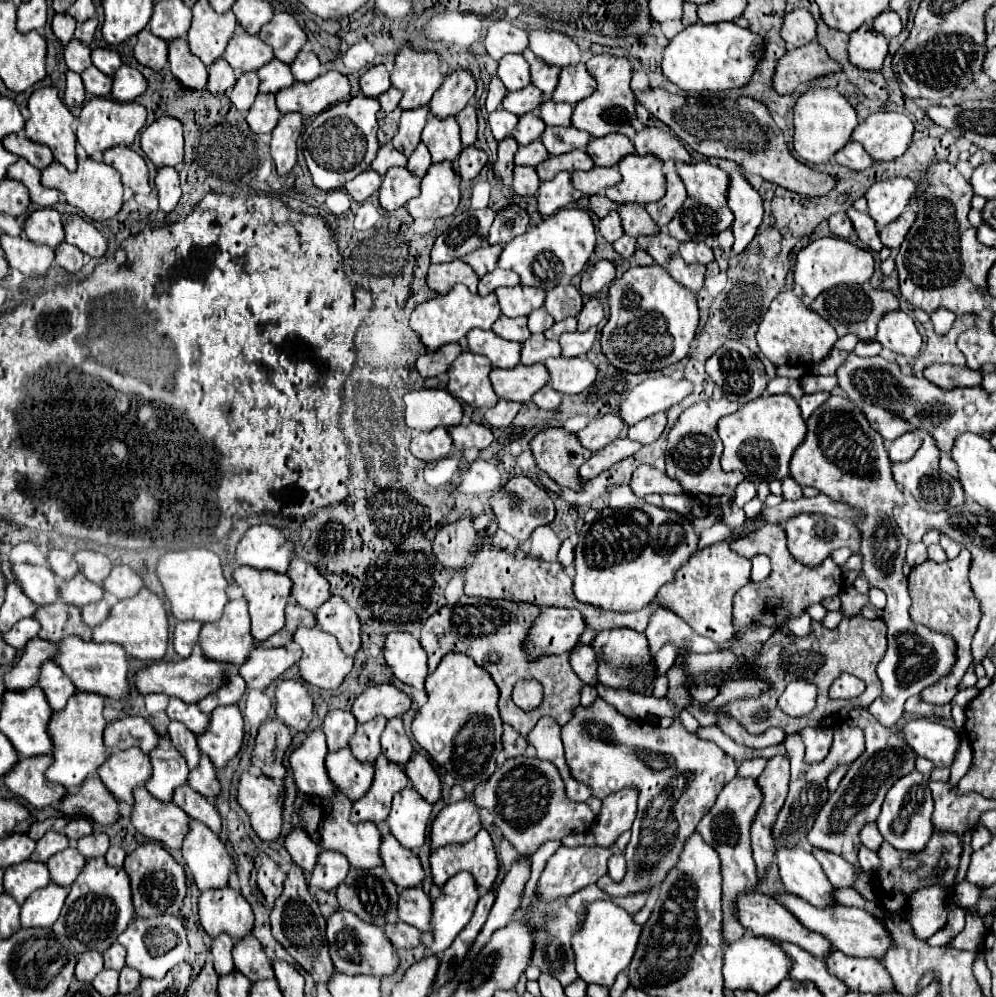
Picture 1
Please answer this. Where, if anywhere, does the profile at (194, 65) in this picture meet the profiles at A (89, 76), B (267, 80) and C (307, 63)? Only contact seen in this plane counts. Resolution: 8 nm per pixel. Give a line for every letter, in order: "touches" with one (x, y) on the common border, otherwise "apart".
A: apart
B: apart
C: apart

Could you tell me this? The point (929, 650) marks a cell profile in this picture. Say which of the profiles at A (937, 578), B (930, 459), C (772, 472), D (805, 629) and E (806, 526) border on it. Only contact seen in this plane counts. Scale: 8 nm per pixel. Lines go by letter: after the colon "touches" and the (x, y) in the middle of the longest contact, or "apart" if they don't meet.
A: touches (932, 631)
B: touches (895, 481)
C: touches (797, 447)
D: apart
E: touches (860, 530)

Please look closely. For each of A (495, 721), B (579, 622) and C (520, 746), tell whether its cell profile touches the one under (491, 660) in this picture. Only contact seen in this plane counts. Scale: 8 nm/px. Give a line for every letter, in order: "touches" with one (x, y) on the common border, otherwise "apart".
A: touches (483, 668)
B: touches (529, 634)
C: touches (514, 728)

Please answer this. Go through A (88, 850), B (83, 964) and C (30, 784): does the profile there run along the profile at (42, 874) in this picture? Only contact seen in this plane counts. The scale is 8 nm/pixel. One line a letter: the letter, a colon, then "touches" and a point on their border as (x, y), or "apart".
A: apart
B: apart
C: apart

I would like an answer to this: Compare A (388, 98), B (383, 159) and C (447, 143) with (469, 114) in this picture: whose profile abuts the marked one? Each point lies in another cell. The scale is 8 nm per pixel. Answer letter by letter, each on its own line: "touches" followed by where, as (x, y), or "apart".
A: apart
B: apart
C: touches (459, 131)

